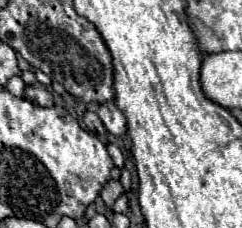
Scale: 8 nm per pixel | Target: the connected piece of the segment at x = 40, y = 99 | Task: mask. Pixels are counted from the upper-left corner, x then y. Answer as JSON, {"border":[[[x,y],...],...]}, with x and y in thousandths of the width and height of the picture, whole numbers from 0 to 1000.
{"border":[[[107,377],[107,412],[99,412],[124,447],[140,447],[149,465],[215,465],[223,456],[223,421],[182,386],[182,377]]]}

